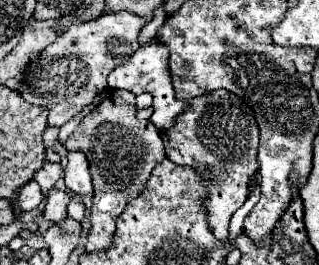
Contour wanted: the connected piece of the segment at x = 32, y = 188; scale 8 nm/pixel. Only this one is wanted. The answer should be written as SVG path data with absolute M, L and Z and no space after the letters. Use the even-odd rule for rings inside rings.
M30 180L26 186L20 188L18 200L20 200L22 210L34 210L34 208L40 206L40 202L44 200L44 194L42 194L40 186L38 186L34 180Z

